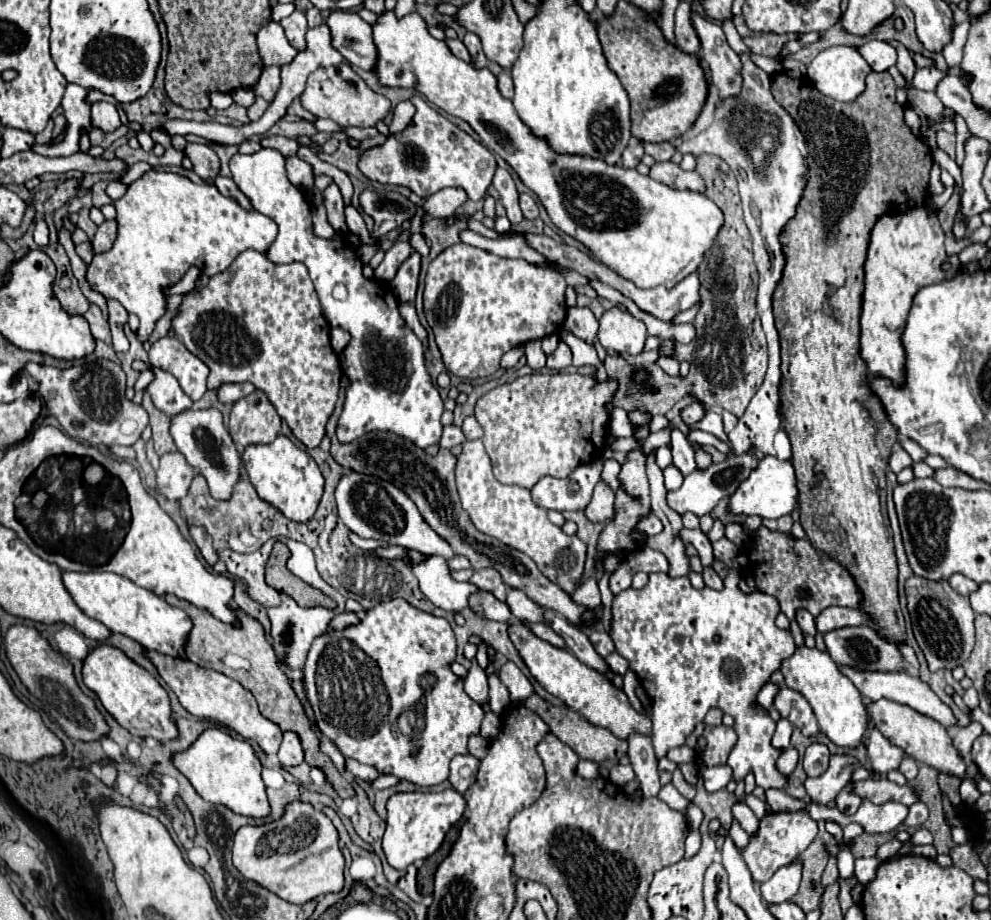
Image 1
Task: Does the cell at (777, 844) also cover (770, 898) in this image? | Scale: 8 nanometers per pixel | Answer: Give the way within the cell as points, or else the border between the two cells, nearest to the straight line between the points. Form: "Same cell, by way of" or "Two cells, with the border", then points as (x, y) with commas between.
Two cells, with the border (758, 885), (768, 881), (778, 869), (790, 865), (790, 863), (795, 863), (798, 860)

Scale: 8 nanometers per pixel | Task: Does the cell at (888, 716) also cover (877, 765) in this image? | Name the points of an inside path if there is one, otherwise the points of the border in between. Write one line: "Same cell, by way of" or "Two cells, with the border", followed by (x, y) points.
Two cells, with the border (872, 726), (876, 726), (878, 729), (880, 729), (882, 735), (884, 735), (886, 739), (889, 739), (894, 745), (901, 747), (907, 753), (907, 756)

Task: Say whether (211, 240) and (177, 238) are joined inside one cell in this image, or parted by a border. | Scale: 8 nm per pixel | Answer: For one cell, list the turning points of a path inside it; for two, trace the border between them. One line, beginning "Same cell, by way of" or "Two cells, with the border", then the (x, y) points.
Same cell, by way of (199, 242)

